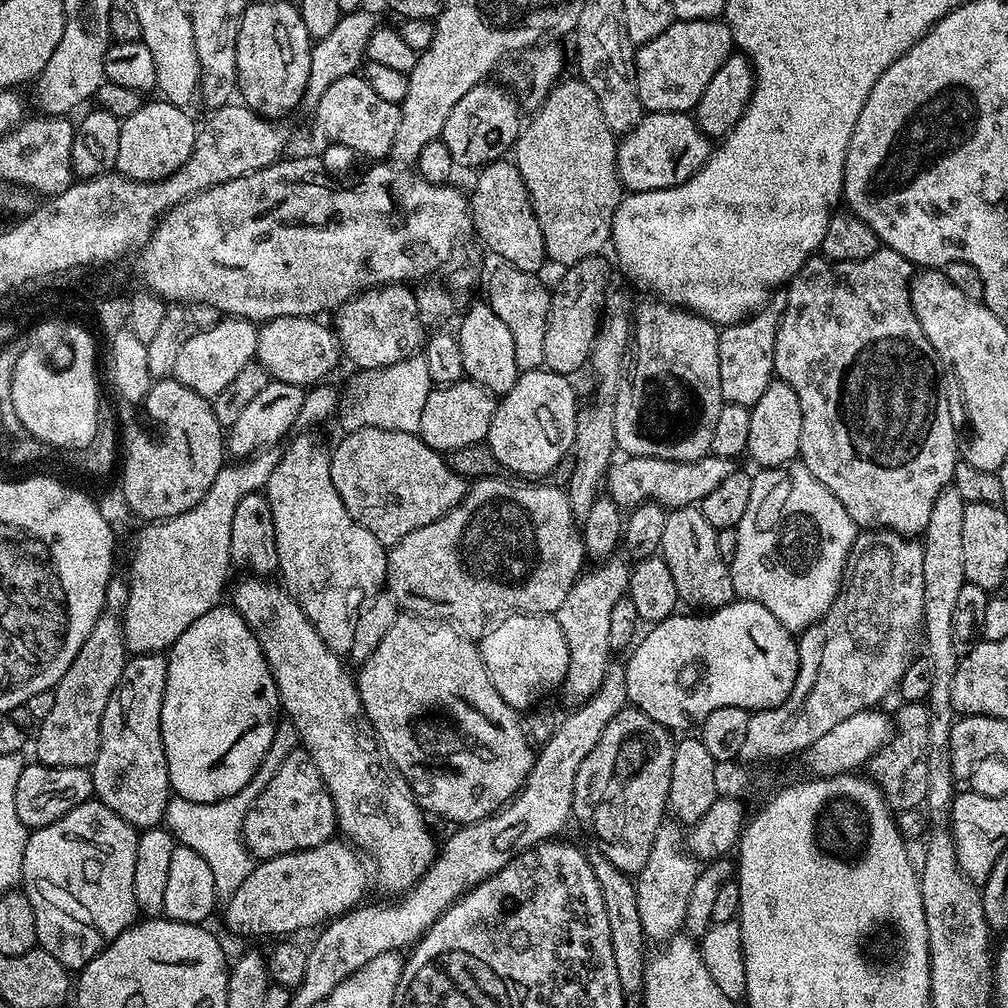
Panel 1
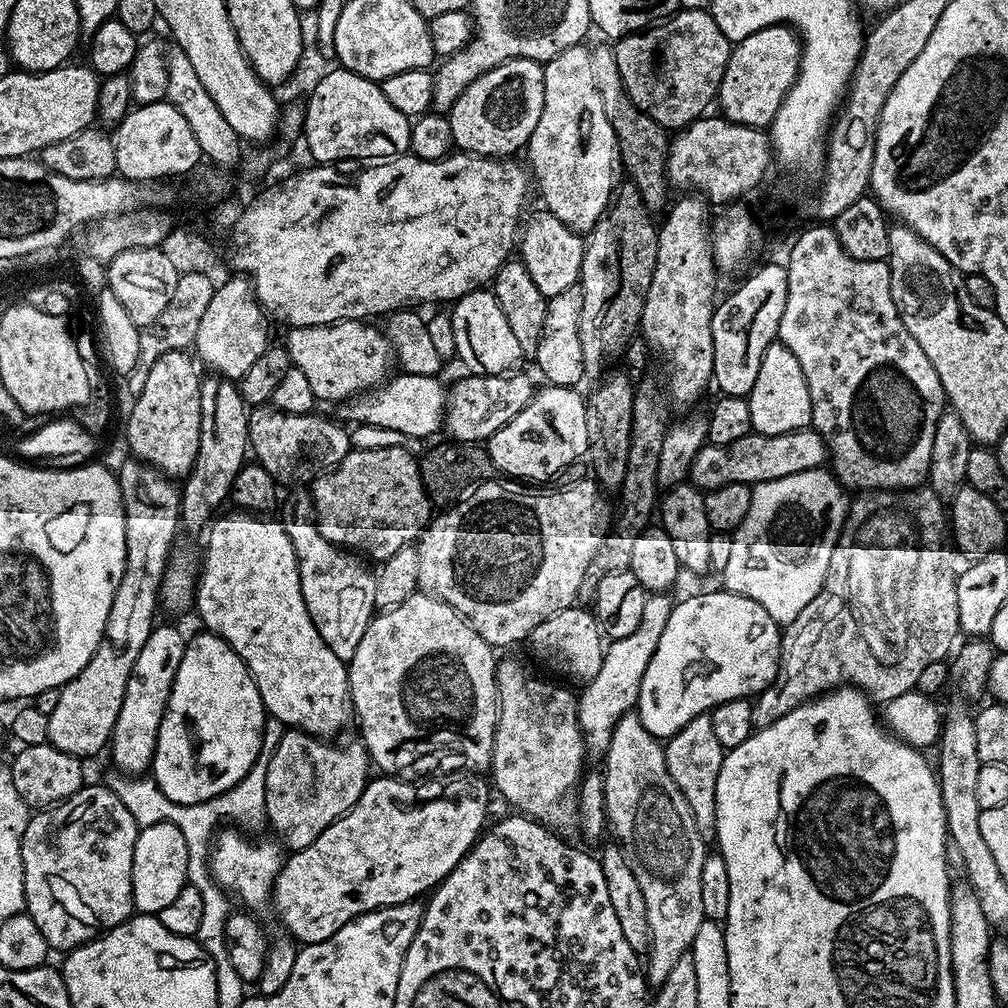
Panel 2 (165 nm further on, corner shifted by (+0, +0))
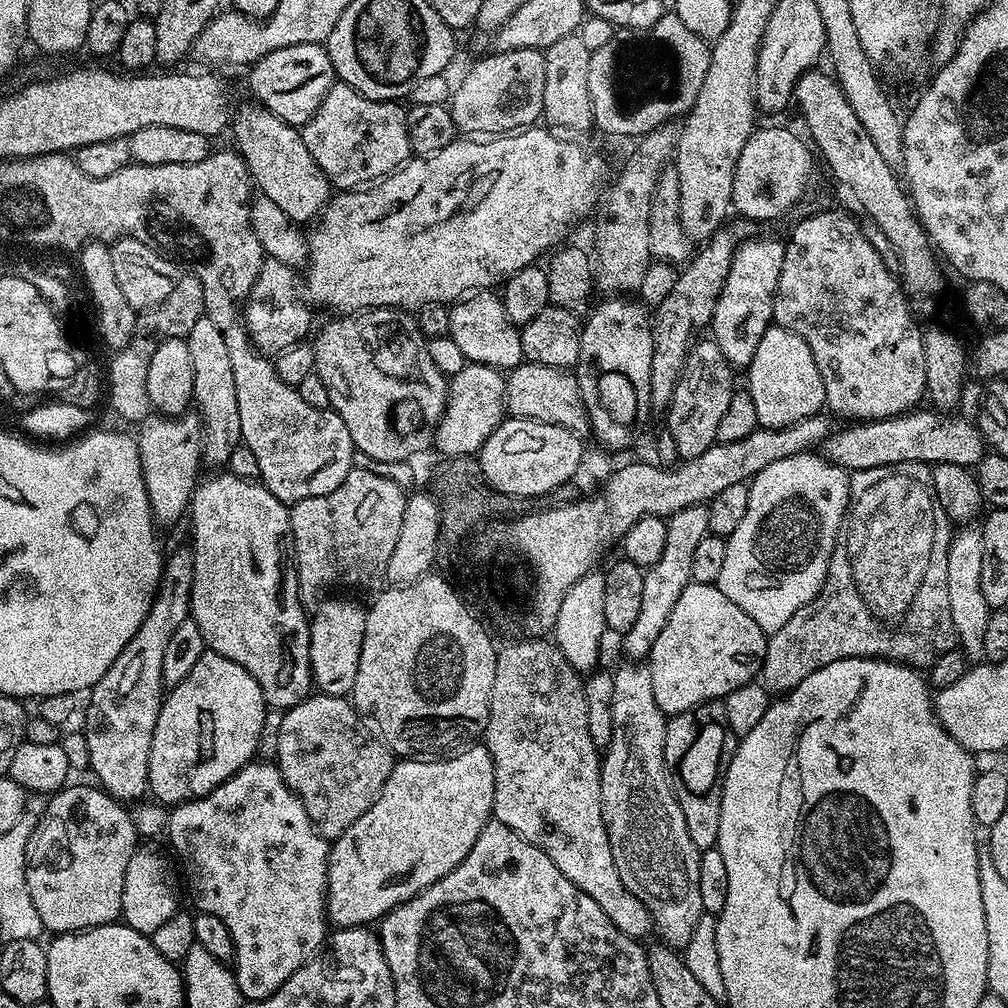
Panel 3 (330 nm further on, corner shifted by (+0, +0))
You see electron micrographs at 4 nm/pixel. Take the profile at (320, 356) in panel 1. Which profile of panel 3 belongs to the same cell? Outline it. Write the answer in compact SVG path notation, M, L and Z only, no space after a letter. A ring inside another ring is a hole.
M369 308L366 312L358 312L355 314L344 314L339 318L332 318L328 325L315 333L314 347L316 349L316 371L314 373L318 378L322 378L322 382L326 385L326 394L330 394L330 408L341 416L346 422L346 427L350 432L350 438L353 439L355 451L366 454L373 460L389 466L399 465L401 462L408 462L415 452L424 452L427 448L431 449L434 444L434 432L436 425L440 423L440 419L444 417L444 409L448 407L448 385L449 377L442 374L442 370L438 370L438 366L434 366L434 358L430 358L430 350L428 349L428 340L420 333L420 328L416 325L415 315L411 311L401 310L399 308Z

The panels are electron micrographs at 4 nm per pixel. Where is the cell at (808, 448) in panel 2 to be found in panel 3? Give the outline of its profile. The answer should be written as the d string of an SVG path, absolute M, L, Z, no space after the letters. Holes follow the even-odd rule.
M940 410L920 411L904 412L885 420L852 422L847 425L849 428L837 427L825 438L822 455L849 473L898 462L918 462L929 466L957 464L972 468L986 455L984 436L973 421L971 424L966 417L956 416L960 414L945 414Z

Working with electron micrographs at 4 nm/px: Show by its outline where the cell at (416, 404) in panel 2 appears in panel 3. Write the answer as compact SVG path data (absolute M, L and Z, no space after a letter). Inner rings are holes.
M465 363L458 374L450 378L448 385L448 407L444 409L444 417L434 429L434 448L441 452L441 457L471 456L479 453L480 448L494 434L499 424L506 419L506 376L499 368L491 368L485 364Z

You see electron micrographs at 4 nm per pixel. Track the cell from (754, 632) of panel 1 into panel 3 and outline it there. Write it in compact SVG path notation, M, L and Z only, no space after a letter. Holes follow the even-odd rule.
M688 584L652 647L654 699L669 717L709 700L720 700L761 675L767 649L768 636L758 622L746 610L738 610L720 588L715 584Z

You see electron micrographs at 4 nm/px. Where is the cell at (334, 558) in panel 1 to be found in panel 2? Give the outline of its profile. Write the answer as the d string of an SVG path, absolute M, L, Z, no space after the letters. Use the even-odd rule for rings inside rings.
M304 490L293 491L296 493L285 504L283 501L282 523L298 558L302 598L318 634L322 634L330 650L334 650L340 660L347 662L354 658L354 650L358 650L358 642L362 642L362 634L366 634L366 626L377 611L374 602L376 578L371 571L368 573L363 559L357 558L351 551L341 550L320 535L314 519L312 497L307 491L300 491Z

